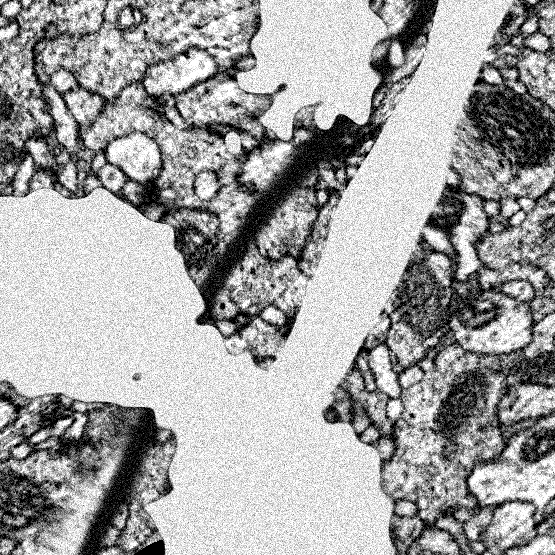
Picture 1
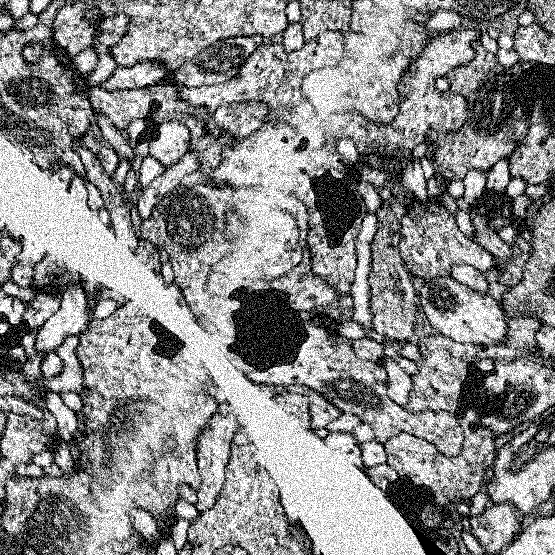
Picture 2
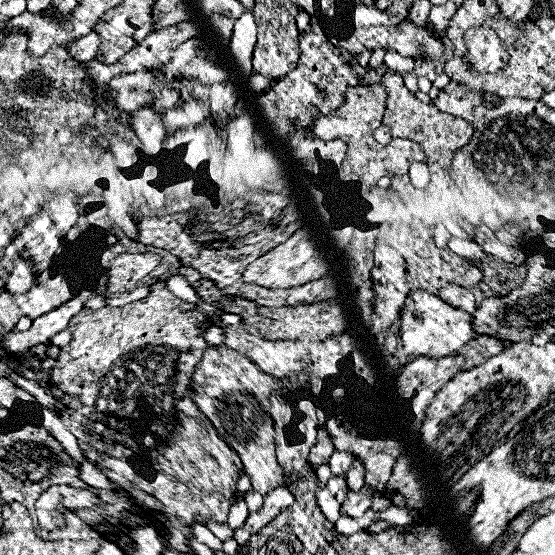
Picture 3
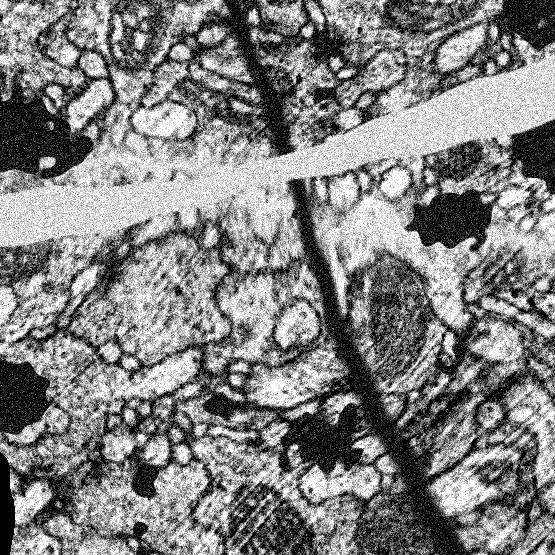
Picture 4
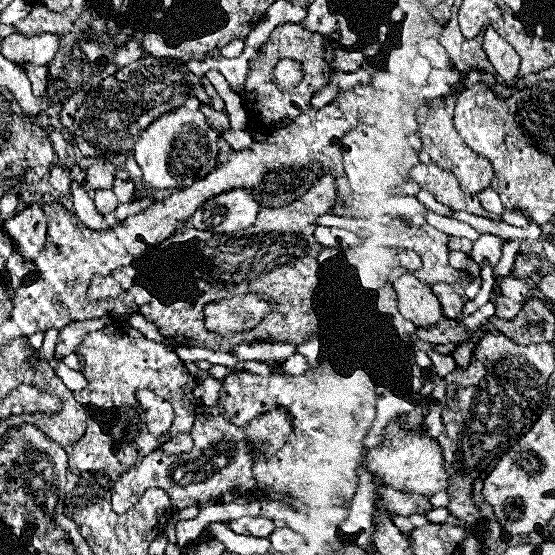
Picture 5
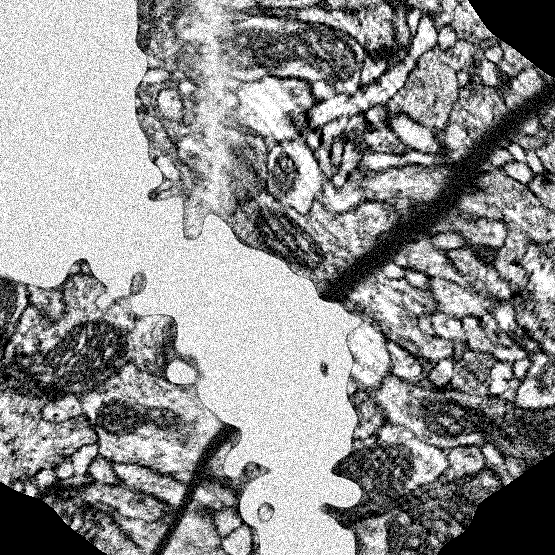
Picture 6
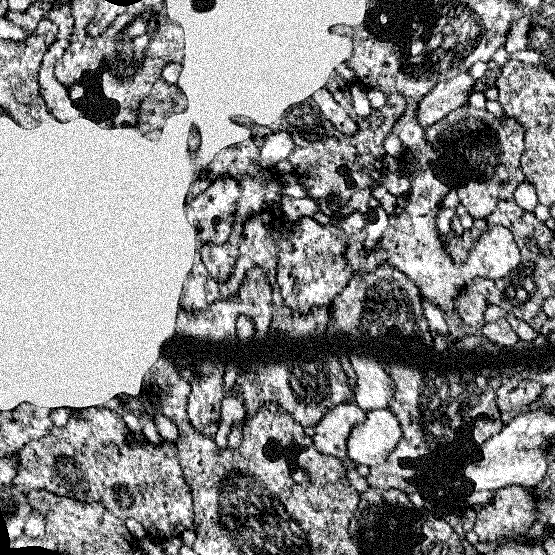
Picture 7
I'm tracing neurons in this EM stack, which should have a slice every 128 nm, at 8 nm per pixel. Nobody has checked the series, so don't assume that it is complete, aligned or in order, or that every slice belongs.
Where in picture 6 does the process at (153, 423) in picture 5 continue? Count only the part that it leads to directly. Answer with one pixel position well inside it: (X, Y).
(139, 412)

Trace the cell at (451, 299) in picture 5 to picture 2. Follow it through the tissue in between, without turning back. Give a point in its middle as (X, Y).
(472, 278)

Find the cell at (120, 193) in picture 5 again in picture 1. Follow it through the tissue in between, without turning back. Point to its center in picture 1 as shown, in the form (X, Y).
(66, 126)

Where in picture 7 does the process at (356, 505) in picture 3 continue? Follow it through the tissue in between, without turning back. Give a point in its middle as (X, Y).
(369, 444)

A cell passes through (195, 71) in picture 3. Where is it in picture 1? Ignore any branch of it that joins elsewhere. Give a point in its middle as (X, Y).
(163, 79)

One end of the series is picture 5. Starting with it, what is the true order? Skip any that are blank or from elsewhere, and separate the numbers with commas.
5, 6, 3, 2, 1, 7, 4

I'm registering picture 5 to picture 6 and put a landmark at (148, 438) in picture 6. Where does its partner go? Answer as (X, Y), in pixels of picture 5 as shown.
(212, 472)

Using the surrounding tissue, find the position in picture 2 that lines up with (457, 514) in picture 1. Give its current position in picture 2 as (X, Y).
(463, 504)

